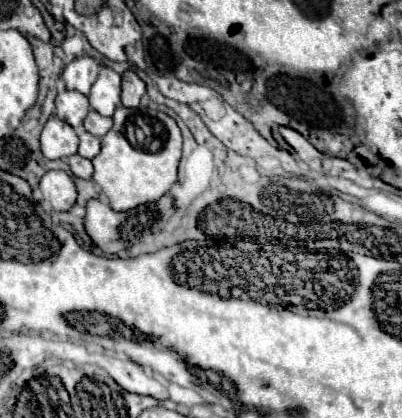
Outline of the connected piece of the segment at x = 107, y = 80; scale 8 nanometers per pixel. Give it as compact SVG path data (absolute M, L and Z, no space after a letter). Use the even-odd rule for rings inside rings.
M102 66L98 80L92 84L88 94L90 106L102 116L112 116L121 102L121 75L112 68Z

